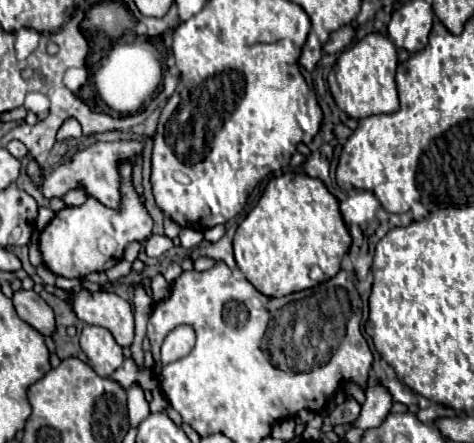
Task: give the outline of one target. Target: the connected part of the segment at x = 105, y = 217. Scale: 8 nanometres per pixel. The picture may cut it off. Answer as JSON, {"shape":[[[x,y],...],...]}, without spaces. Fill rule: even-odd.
{"shape":[[[122,165],[120,175],[124,175],[124,207],[120,211],[112,211],[102,203],[96,203],[96,199],[88,197],[82,207],[68,207],[56,213],[56,219],[52,219],[52,223],[42,231],[42,259],[54,275],[82,279],[94,271],[108,271],[122,259],[128,243],[142,243],[152,235],[152,219],[132,187],[132,167]]]}

